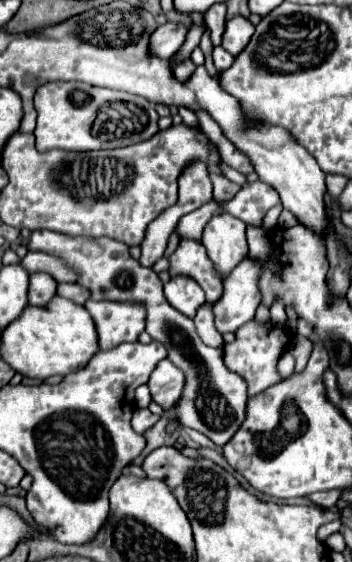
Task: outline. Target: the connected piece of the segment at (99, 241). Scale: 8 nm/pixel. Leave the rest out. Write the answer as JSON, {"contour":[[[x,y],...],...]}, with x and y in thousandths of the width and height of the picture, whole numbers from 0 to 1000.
{"contour":[[[97,409],[80,431],[80,445],[108,445],[176,459],[188,473],[222,488],[222,505],[256,520],[261,534],[409,541],[415,591],[432,598],[432,605],[449,605],[472,616],[477,641],[528,669],[511,715],[494,726],[472,730],[460,740],[500,744],[511,754],[585,772],[619,794],[636,794],[665,776],[670,762],[682,762],[693,747],[693,726],[705,712],[693,673],[648,658],[631,623],[585,616],[563,601],[545,569],[517,555],[500,555],[500,548],[489,548],[477,534],[466,534],[449,488],[381,463],[358,434],[307,423],[182,420],[148,409]]]}

